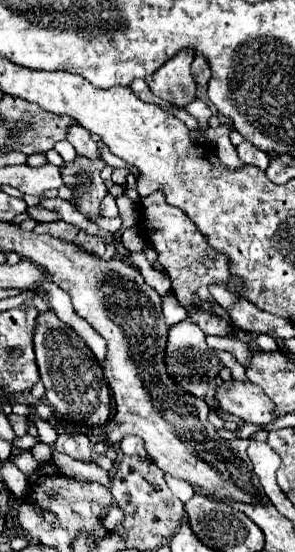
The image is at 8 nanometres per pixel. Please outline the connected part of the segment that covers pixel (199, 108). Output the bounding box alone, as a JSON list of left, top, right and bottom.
[185,99,211,127]

